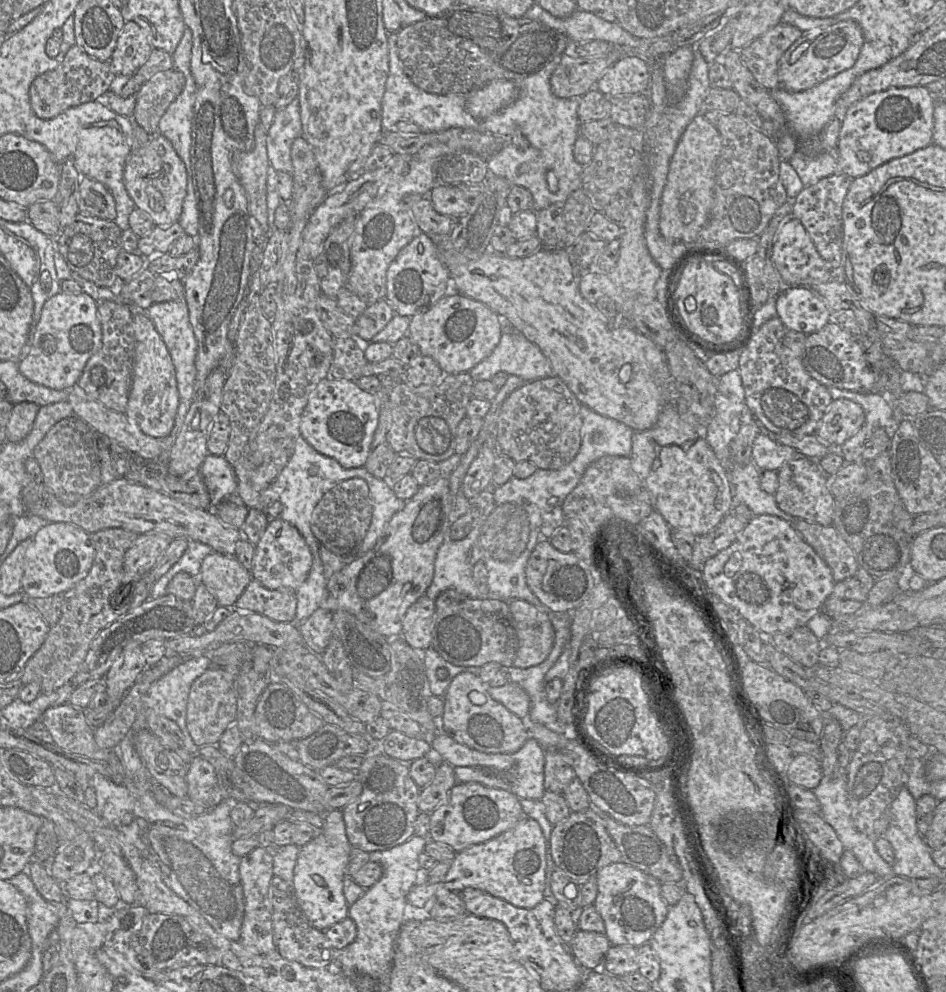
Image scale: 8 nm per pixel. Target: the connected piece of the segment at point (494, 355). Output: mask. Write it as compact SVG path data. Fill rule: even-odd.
M497 315L501 325L502 334L498 345L485 359L480 361L468 372L476 381L490 380L496 373L505 372L508 375L515 375L530 382L535 379L554 375L551 364L547 357L534 343L529 341L521 332L509 324L506 318Z

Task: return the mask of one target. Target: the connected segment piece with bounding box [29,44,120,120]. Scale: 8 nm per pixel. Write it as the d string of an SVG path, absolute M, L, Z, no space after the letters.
M75 44L56 69L38 76L31 83L30 104L38 118L48 120L71 107L94 100L102 101L102 96L119 82L119 77L113 71L110 61L97 60Z

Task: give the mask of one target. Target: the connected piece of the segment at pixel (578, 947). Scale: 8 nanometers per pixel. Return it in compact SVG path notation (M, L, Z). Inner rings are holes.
M577 930L569 949L585 971L600 971L611 943L605 934Z

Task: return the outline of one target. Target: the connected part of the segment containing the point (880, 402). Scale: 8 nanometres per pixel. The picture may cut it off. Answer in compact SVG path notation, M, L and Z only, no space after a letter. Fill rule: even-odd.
M827 387L832 400L850 399L859 404L865 413L865 425L893 430L897 426L891 399L882 393L859 393L836 387Z

